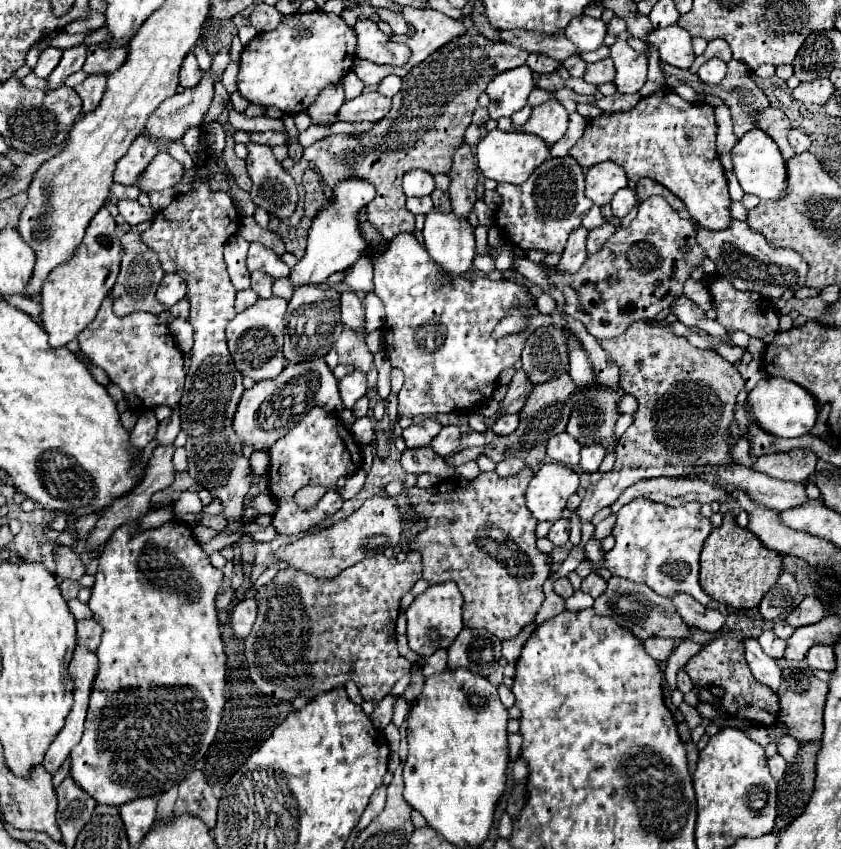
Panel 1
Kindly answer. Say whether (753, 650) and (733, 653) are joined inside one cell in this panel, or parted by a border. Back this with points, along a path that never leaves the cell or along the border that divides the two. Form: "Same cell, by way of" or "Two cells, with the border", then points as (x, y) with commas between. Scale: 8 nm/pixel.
Two cells, with the border (746, 637), (744, 645), (745, 658), (755, 680), (778, 695)

